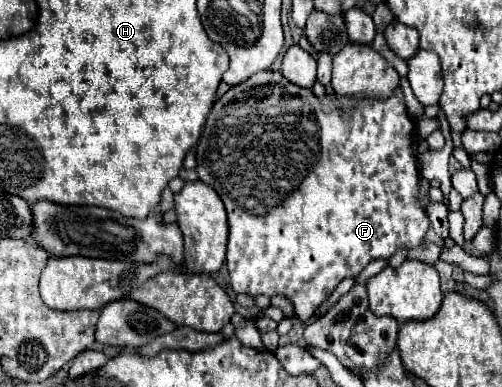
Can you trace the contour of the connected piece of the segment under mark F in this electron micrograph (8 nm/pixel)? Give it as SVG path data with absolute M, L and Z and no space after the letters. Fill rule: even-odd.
M264 71L252 75L248 81L234 85L224 93L214 105L208 115L206 127L202 131L202 143L198 141L198 167L196 173L202 183L214 187L214 191L224 201L224 207L228 207L228 223L230 223L230 237L228 237L228 255L226 265L230 271L230 283L236 293L246 295L282 295L290 299L296 317L306 323L316 309L332 295L332 291L338 287L338 283L346 277L356 277L370 261L374 259L390 259L396 249L400 247L416 247L424 241L424 235L430 227L430 219L422 205L418 203L420 197L420 171L416 157L412 155L412 141L414 141L414 121L410 119L402 91L396 91L396 95L376 101L376 99L350 99L334 95L330 99L328 95L318 99L310 89L302 89L294 83L288 83L282 73L278 71ZM338 103L342 103L344 111L338 111Z

